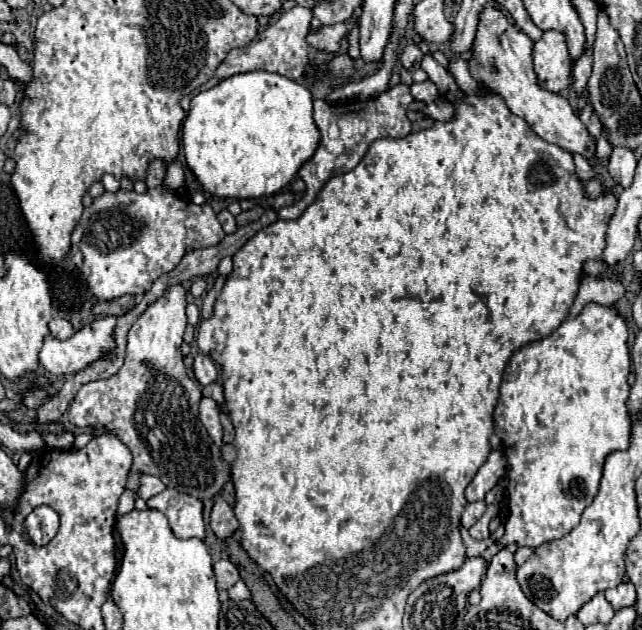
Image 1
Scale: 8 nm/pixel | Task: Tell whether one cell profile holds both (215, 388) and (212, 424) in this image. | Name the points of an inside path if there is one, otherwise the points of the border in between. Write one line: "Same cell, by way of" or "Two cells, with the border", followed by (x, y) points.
Two cells, with the border (202, 396), (207, 396), (208, 398), (214, 399), (215, 403), (217, 403), (218, 405), (220, 414)

